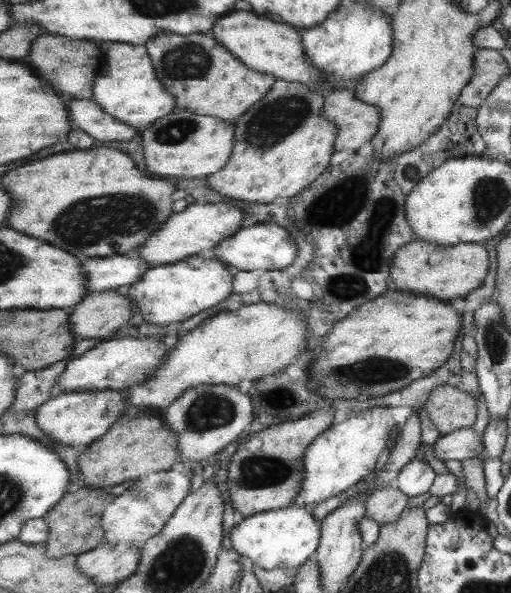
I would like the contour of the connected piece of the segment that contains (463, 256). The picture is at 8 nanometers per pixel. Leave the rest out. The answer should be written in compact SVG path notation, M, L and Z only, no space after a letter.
M414 240L396 251L390 267L388 285L398 291L429 295L434 299L450 301L470 294L482 285L488 269L488 251L484 244L458 243L441 247L434 243Z

